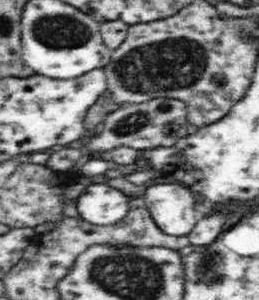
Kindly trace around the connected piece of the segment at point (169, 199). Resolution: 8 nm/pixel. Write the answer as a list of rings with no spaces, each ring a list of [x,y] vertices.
[[[153,184],[145,188],[143,198],[157,227],[167,235],[189,235],[199,220],[196,199],[181,184]]]

